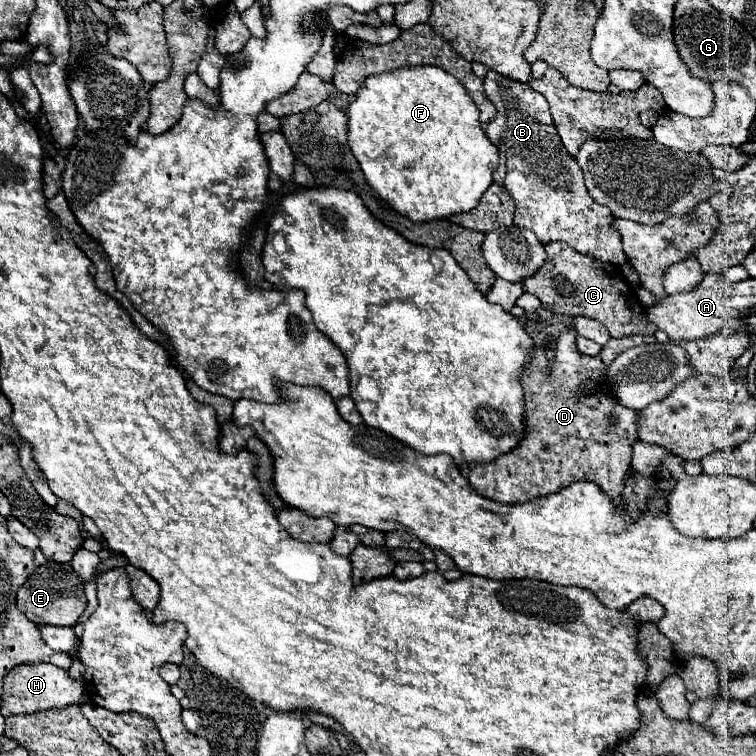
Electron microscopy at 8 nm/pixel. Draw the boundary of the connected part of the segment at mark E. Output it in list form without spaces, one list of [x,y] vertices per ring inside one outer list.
[[[46,562],[38,566],[28,580],[18,588],[16,606],[22,614],[26,614],[34,624],[52,624],[52,626],[74,626],[86,608],[86,596],[80,576],[72,570],[70,564],[54,564]]]

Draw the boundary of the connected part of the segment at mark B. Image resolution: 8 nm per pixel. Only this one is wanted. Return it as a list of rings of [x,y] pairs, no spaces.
[[[488,70],[484,90],[498,110],[494,122],[488,124],[486,134],[506,156],[508,172],[504,186],[516,202],[514,224],[532,230],[542,244],[560,240],[570,244],[576,252],[612,264],[624,264],[626,254],[618,232],[612,228],[614,216],[606,206],[600,206],[590,198],[578,162],[560,142],[548,100],[528,84],[498,76],[494,70]]]

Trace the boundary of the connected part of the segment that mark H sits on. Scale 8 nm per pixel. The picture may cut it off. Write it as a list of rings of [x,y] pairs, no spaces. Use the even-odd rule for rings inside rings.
[[[20,664],[12,668],[4,678],[4,692],[2,692],[2,708],[8,714],[30,714],[36,710],[50,710],[62,708],[70,704],[84,704],[88,696],[84,694],[84,684],[72,680],[66,670],[54,664]]]

